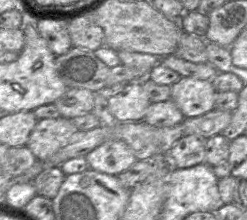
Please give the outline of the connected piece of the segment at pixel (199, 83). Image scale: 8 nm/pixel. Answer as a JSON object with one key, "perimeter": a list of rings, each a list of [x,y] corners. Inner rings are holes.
{"perimeter":[[[180,77],[171,85],[170,99],[185,118],[195,118],[215,109],[216,90],[209,80]]]}

